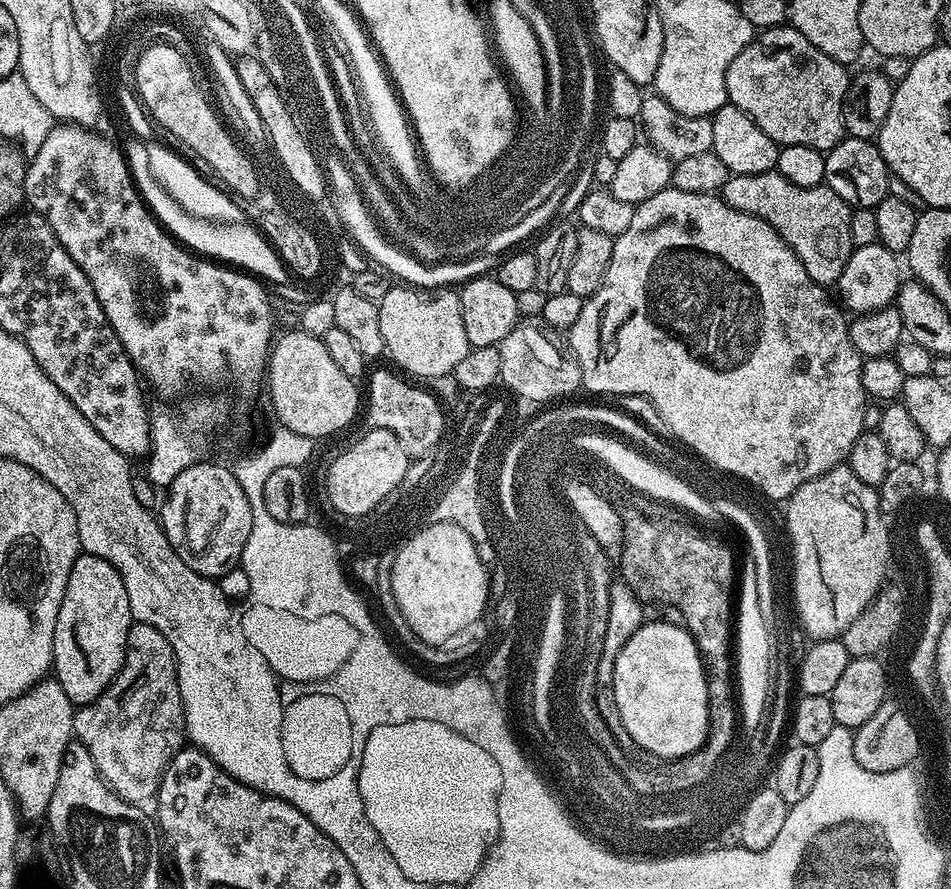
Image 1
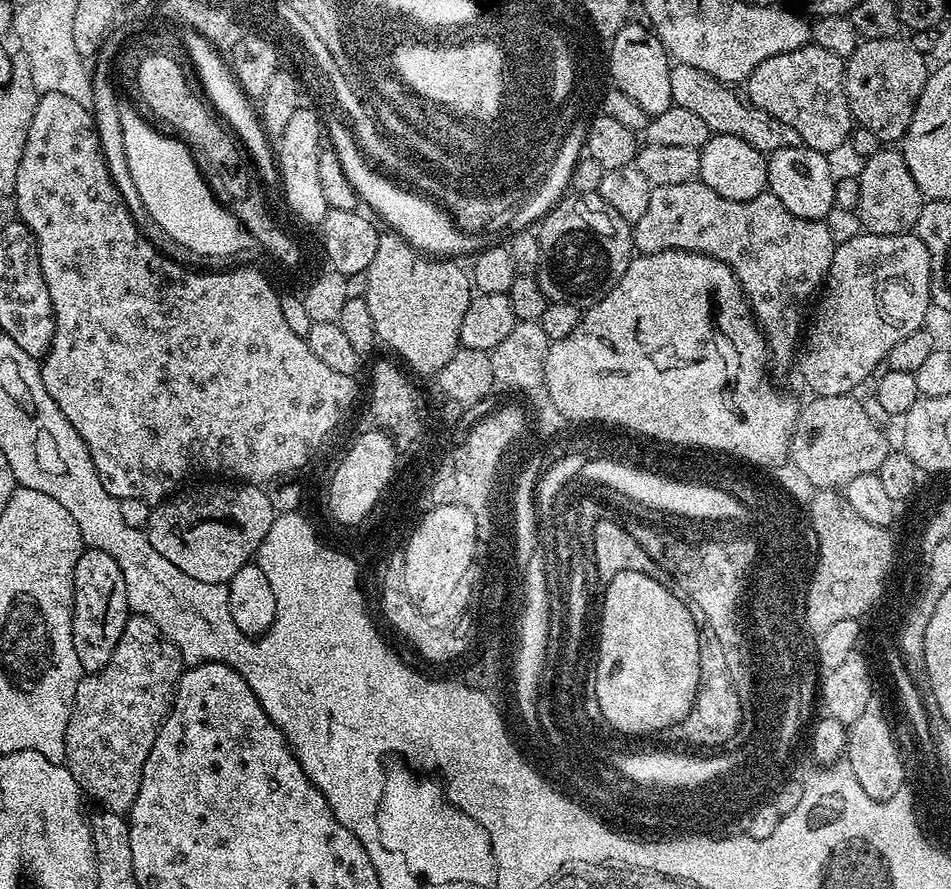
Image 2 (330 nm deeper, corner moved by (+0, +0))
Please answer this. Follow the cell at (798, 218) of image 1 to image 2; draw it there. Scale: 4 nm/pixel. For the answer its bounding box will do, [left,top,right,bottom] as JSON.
[632,178,836,368]

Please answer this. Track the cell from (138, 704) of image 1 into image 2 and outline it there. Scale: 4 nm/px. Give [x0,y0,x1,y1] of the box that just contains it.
[64,614,181,814]

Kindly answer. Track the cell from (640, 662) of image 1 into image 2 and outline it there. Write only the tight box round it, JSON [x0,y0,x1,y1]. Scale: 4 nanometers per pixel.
[596,572,699,732]

